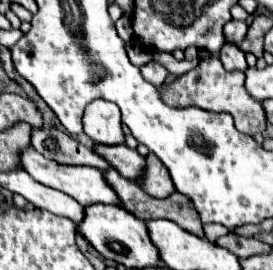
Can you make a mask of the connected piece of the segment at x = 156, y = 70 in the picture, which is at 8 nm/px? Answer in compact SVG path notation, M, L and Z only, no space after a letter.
M147 62L147 64L143 64L143 66L141 66L141 74L143 74L143 78L145 78L147 82L151 82L153 86L161 86L163 80L167 78L167 70L165 70L161 64L157 64L157 62Z

